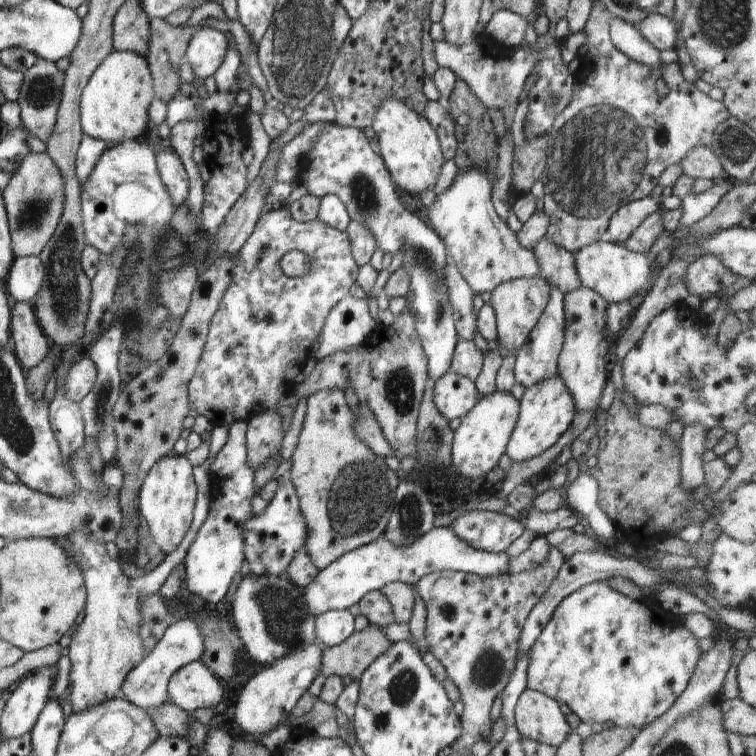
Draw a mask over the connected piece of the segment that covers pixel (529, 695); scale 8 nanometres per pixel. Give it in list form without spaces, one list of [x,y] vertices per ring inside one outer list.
[[[528,688],[520,694],[516,703],[515,725],[522,737],[556,748],[572,732],[559,702]]]

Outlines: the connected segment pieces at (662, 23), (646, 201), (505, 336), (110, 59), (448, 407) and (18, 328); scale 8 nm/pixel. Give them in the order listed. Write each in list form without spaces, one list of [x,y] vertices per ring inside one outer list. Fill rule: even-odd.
[[[650,13],[643,21],[635,24],[635,27],[659,51],[674,49],[676,42],[680,41],[678,25],[658,13]]]
[[[650,197],[635,199],[620,208],[612,215],[607,226],[606,237],[614,243],[622,245],[628,237],[652,214],[660,204]]]
[[[520,277],[499,284],[490,294],[488,303],[495,310],[497,322],[497,342],[508,350],[521,350],[529,340],[531,330],[536,326],[540,315],[544,312],[551,286],[542,277]]]
[[[114,49],[92,73],[82,91],[79,109],[83,134],[111,144],[134,139],[144,140],[148,128],[151,128],[148,108],[154,96],[152,74],[145,57],[135,52]]]
[[[451,368],[434,385],[434,404],[449,421],[468,414],[479,401],[475,382]]]
[[[12,301],[10,336],[12,352],[26,372],[46,358],[52,345],[37,321],[33,302]]]

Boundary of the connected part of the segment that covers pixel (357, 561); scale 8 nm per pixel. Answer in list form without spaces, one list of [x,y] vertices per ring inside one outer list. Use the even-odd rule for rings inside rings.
[[[434,526],[418,540],[406,546],[392,544],[383,534],[367,545],[343,554],[303,588],[302,594],[308,612],[314,616],[331,610],[344,610],[358,604],[368,592],[380,590],[391,582],[415,585],[419,578],[434,571],[462,571],[481,577],[491,577],[507,570],[509,556],[505,553],[481,551],[465,543],[448,526]]]

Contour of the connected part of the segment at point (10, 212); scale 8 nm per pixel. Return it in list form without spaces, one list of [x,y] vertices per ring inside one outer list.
[[[30,152],[22,159],[20,168],[1,191],[15,258],[39,256],[44,246],[47,246],[63,213],[63,188],[63,176],[47,152]]]

